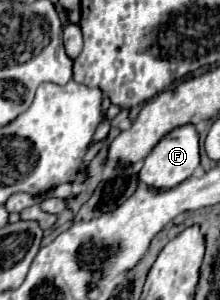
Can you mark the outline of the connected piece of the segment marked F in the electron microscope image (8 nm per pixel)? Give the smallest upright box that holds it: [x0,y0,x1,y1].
[138,124,200,190]

